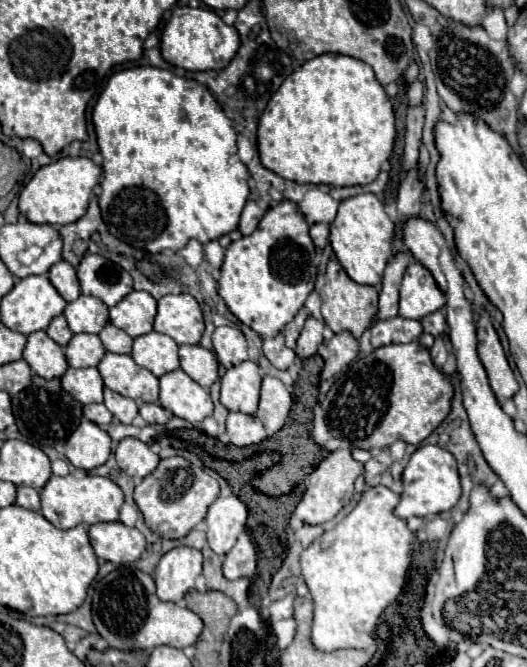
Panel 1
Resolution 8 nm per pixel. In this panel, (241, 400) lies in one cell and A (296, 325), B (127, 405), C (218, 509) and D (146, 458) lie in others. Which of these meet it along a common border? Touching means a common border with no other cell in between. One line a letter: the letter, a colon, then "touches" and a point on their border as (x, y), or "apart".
A: apart
B: apart
C: apart
D: apart

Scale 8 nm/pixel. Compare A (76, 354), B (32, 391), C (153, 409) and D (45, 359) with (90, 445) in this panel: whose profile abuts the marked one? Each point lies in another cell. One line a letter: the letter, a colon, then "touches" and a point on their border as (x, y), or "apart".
A: apart
B: touches (72, 431)
C: apart
D: apart

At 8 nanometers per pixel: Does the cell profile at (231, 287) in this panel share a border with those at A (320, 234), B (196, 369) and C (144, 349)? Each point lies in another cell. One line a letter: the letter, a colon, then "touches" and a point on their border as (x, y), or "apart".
A: touches (312, 240)
B: apart
C: apart

